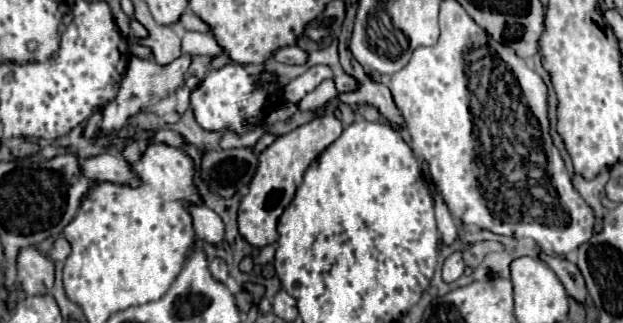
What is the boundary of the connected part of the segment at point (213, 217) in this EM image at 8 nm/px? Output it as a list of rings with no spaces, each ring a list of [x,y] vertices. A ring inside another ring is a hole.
[[[187,203],[189,213],[193,215],[193,225],[195,225],[195,235],[207,243],[219,245],[223,241],[223,221],[221,217],[211,211],[205,205],[195,205],[195,203]]]

